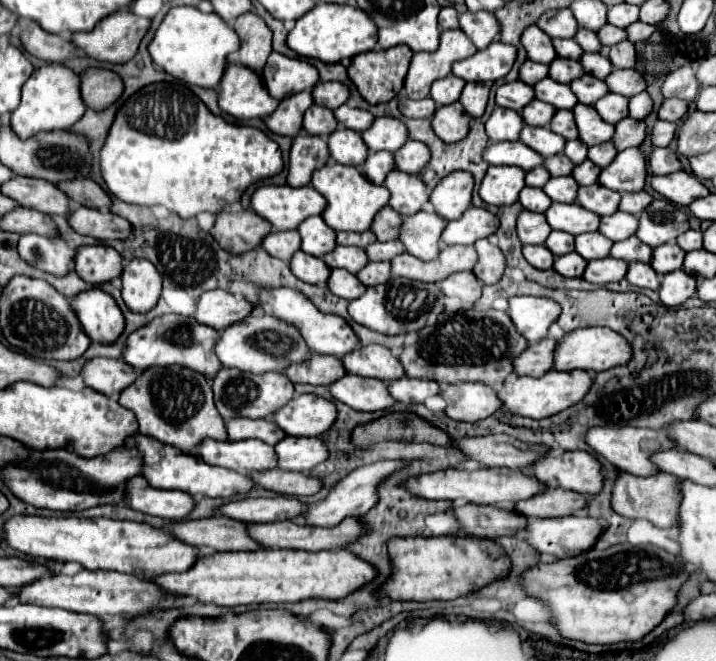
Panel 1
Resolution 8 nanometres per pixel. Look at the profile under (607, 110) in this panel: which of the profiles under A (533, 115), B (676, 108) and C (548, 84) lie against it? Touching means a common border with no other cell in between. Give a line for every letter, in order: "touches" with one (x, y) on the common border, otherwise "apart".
A: apart
B: apart
C: apart

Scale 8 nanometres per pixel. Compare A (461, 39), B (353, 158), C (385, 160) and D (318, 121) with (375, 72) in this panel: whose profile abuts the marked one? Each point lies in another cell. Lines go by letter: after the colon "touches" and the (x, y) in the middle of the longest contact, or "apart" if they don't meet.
A: touches (407, 72)
B: apart
C: apart
D: apart

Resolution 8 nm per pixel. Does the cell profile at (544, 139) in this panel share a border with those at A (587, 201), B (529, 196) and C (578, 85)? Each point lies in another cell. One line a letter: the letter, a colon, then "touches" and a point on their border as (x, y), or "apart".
A: apart
B: apart
C: apart

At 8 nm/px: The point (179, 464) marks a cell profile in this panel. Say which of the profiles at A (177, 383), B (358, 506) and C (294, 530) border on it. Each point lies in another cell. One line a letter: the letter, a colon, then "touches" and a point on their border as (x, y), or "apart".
A: touches (166, 443)
B: apart
C: apart

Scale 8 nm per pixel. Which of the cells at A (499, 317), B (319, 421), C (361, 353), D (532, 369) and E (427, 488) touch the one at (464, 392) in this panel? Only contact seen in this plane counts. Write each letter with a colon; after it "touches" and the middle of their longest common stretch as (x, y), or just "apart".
A: touches (467, 382)
B: apart
C: apart
D: apart
E: apart

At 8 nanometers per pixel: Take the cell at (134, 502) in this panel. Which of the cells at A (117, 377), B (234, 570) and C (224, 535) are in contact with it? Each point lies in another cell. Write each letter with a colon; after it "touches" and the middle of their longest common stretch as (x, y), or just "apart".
A: apart
B: apart
C: touches (179, 520)

